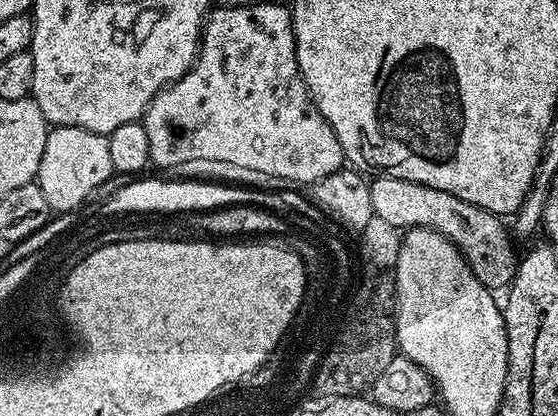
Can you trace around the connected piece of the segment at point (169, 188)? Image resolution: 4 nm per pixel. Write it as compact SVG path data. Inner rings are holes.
M158 176L152 178L136 178L127 182L126 186L114 191L104 200L107 211L115 210L176 210L185 207L215 206L217 203L223 206L259 206L264 210L271 210L275 214L283 215L284 198L280 194L271 194L268 190L247 190L244 186L232 186L233 184L217 184L207 180L184 179L182 181L166 181Z

